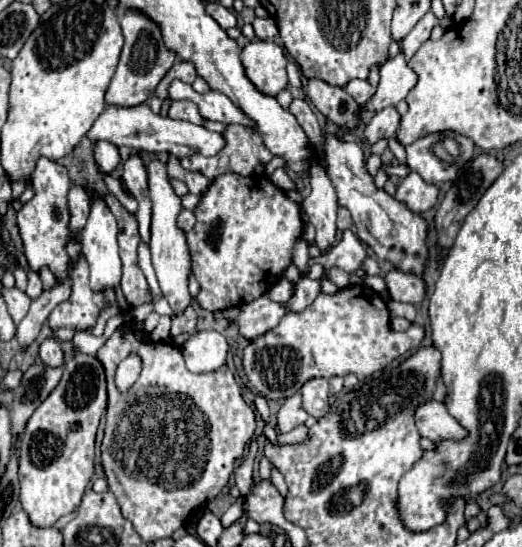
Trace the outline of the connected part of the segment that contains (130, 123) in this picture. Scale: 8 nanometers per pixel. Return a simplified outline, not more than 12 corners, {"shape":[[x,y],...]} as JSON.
{"shape":[[106,107],[86,133],[150,153],[216,155],[220,133],[138,107]]}

